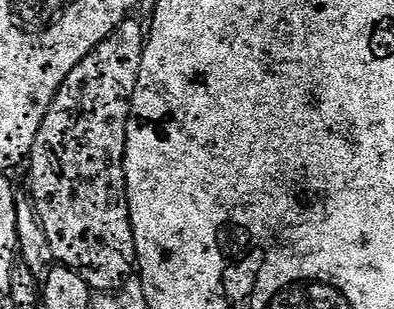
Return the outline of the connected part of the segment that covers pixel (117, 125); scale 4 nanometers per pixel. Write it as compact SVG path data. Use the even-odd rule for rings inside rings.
M127 18L102 44L84 57L56 93L29 154L29 197L55 261L61 266L79 270L96 292L119 290L137 269L136 245L126 199L125 144L145 40L145 27L143 30L134 18ZM110 193L118 199L111 200Z

